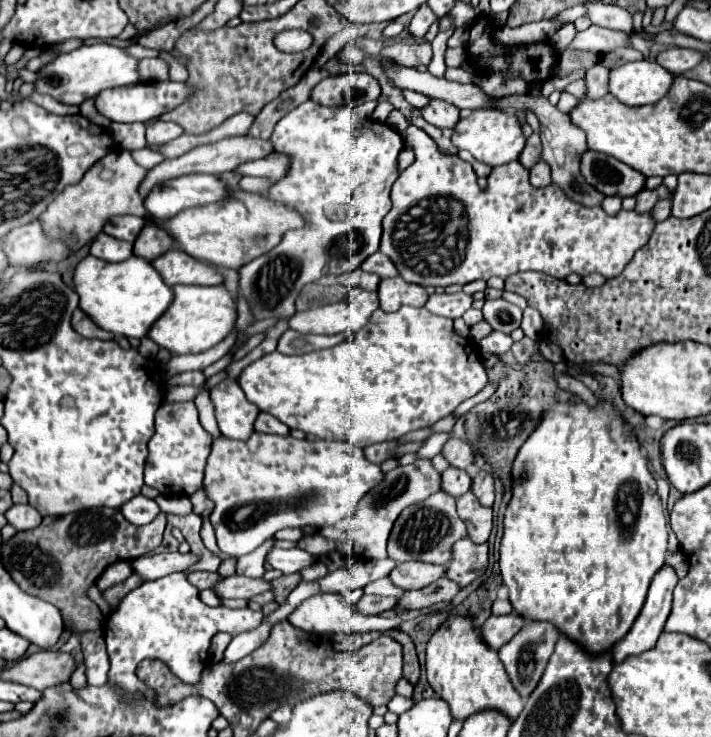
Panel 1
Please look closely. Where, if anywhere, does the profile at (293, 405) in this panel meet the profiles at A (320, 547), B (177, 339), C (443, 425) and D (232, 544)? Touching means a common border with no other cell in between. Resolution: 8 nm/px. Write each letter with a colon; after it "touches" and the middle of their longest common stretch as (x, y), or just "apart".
A: apart
B: apart
C: touches (441, 418)
D: touches (341, 440)

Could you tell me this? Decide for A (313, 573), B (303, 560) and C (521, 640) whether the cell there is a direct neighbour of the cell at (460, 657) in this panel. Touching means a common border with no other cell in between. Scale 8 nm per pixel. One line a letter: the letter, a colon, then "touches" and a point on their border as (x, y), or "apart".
A: apart
B: apart
C: touches (509, 676)

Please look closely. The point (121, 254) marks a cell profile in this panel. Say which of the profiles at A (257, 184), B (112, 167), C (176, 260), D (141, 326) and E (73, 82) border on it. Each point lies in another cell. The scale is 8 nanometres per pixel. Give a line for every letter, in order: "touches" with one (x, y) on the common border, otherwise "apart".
A: apart
B: touches (97, 235)
C: apart
D: touches (108, 261)
E: apart

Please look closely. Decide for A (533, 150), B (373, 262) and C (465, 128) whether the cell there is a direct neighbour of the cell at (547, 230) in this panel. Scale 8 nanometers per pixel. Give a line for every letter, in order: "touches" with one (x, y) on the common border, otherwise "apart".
A: touches (523, 165)
B: touches (391, 261)
C: touches (505, 163)

